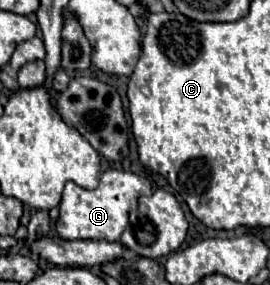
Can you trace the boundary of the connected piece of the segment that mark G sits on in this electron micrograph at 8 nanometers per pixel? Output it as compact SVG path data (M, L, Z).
M107 170L99 186L95 190L85 190L75 182L67 182L63 190L63 198L59 204L59 218L57 218L57 234L63 240L109 240L117 242L123 230L130 225L129 213L131 208L137 208L141 196L151 196L153 190L149 180L137 176L133 172L123 170Z

